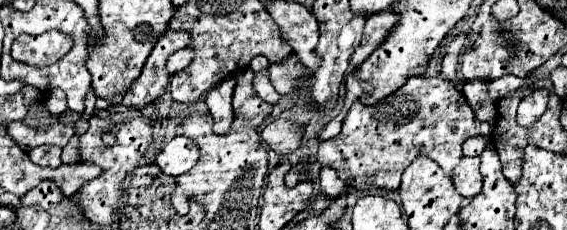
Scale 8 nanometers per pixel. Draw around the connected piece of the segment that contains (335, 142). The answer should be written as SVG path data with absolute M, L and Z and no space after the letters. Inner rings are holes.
M411 77L399 91L373 107L363 107L356 101L343 121L340 134L319 143L317 163L321 167L333 167L337 175L355 189L397 189L401 173L419 153L429 155L441 165L445 175L453 177L463 157L463 141L475 135L479 135L475 115L463 93L457 91L451 81Z

